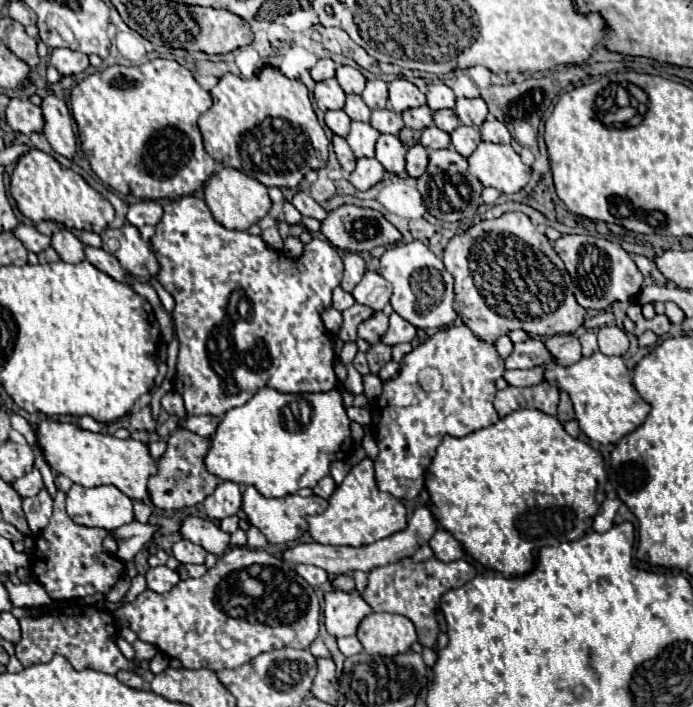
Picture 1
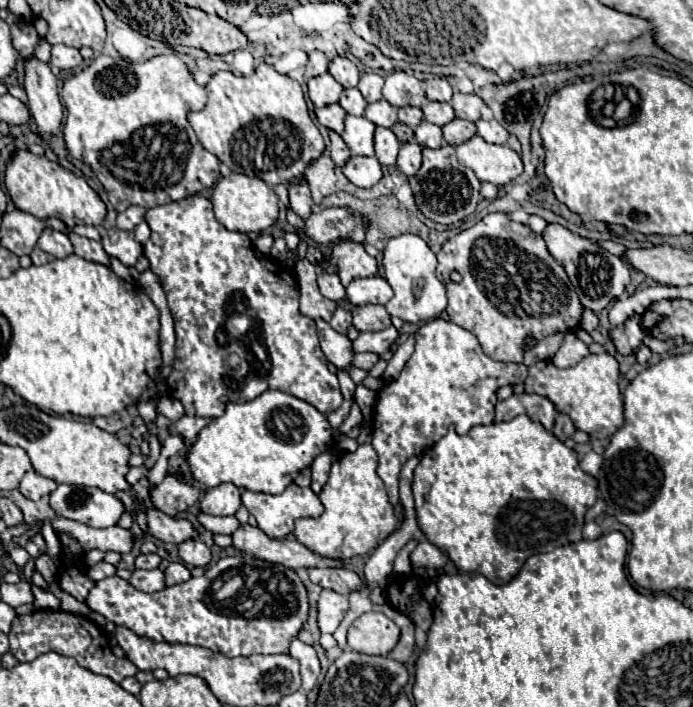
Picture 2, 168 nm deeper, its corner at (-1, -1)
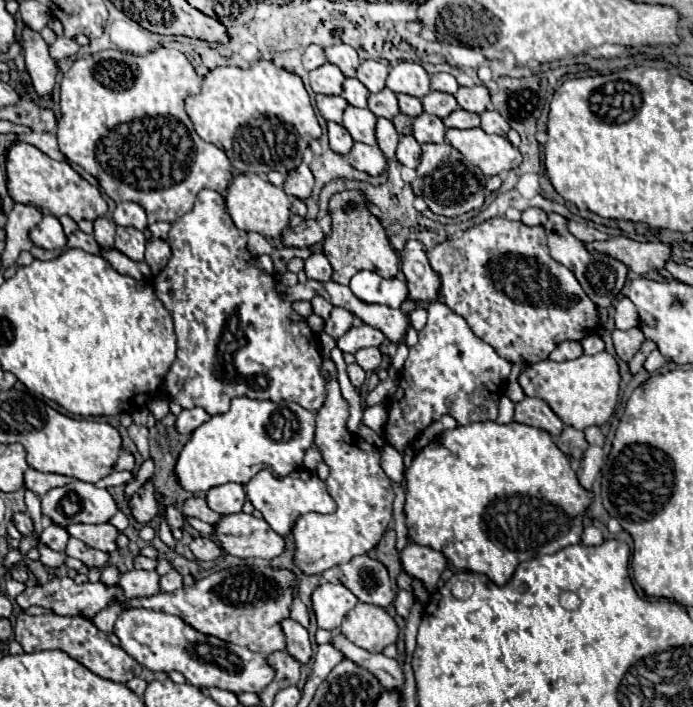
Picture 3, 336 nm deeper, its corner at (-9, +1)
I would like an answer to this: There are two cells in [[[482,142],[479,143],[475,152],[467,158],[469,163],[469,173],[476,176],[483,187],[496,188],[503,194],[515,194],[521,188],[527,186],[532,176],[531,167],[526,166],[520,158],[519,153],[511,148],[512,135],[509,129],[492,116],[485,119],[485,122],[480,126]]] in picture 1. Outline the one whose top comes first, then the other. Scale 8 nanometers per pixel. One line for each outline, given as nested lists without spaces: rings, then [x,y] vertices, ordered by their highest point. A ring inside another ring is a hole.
[[[492,116],[485,119],[485,122],[480,126],[481,138],[484,142],[492,142],[495,144],[510,145],[512,135],[509,129]]]
[[[482,141],[466,160],[469,173],[476,176],[483,187],[496,188],[503,194],[519,192],[532,176],[532,168],[521,161],[511,145]]]

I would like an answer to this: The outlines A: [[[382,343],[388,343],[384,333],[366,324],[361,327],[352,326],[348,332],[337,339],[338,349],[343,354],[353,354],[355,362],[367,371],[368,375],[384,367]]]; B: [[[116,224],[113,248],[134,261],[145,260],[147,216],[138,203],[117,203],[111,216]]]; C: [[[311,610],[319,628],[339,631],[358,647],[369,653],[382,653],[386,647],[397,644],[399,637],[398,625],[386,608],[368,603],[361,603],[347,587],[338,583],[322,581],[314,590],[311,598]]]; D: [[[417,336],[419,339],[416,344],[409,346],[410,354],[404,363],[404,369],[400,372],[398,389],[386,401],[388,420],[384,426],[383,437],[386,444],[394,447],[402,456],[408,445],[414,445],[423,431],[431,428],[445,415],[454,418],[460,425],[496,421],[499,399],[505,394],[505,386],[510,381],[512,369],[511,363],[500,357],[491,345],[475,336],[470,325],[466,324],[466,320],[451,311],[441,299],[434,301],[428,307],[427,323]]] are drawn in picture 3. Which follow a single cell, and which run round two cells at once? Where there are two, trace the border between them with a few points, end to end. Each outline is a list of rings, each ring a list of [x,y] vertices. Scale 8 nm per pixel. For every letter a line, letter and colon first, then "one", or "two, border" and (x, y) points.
A: two, border (381, 348), (367, 346), (352, 353)
B: two, border (117, 226), (134, 226), (144, 232)
C: two, border (359, 602), (345, 615), (339, 628)
D: one

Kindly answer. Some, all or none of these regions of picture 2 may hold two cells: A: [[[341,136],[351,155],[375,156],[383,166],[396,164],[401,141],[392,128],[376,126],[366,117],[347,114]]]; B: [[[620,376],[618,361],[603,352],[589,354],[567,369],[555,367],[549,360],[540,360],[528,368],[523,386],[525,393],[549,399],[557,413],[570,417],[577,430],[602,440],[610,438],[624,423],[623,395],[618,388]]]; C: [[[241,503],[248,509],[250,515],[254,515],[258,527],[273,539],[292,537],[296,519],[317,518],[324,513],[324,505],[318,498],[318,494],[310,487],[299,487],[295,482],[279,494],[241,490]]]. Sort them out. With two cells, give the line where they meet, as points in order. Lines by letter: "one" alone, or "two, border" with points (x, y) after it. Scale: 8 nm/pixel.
A: two, border (376, 126), (373, 132), (375, 155)
B: one
C: one

